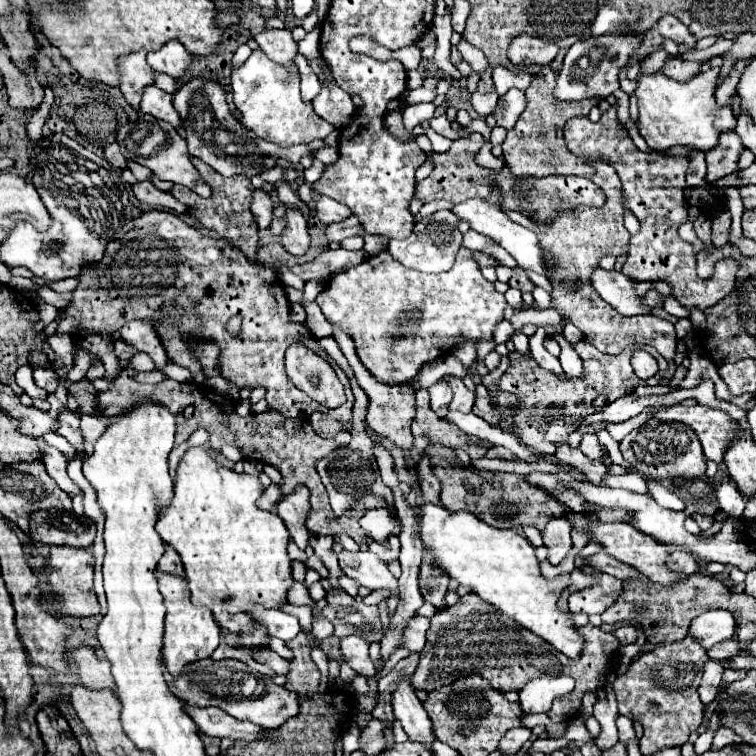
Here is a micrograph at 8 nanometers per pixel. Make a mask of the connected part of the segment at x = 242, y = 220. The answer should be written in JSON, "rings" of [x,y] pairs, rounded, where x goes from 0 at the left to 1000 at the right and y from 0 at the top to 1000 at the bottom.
{"rings":[[[253,206],[253,214],[255,220],[263,225],[266,235],[271,238],[271,243],[279,246],[279,259],[276,262],[266,262],[263,257],[258,257],[253,249],[247,246],[229,246],[224,254],[237,265],[242,267],[250,278],[247,283],[261,288],[274,304],[282,304],[287,307],[290,315],[298,315],[300,320],[306,320],[308,325],[313,325],[316,331],[321,331],[321,336],[327,341],[332,341],[332,347],[340,347],[337,344],[337,331],[340,331],[340,323],[343,323],[343,302],[337,299],[337,291],[335,291],[335,283],[329,278],[329,270],[332,270],[332,251],[335,251],[335,243],[329,241],[327,233],[319,233],[319,230],[311,230],[306,235],[298,235],[292,233],[290,228],[284,228],[279,220],[269,217],[263,209]]]}

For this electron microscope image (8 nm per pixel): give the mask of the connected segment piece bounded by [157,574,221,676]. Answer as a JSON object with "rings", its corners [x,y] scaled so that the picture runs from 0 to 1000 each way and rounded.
{"rings":[[[208,759],[210,780],[216,786],[216,799],[221,804],[218,812],[218,839],[216,839],[216,878],[224,886],[224,892],[237,892],[247,876],[263,873],[263,870],[276,870],[290,849],[292,849],[292,831],[284,823],[282,812],[276,804],[255,802],[247,786],[247,770],[242,762],[229,762],[229,759]]]}

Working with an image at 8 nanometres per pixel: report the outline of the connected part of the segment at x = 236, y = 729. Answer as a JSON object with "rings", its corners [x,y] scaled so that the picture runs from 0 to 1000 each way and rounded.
{"rings":[[[242,929],[242,939],[253,944],[263,968],[271,974],[287,974],[287,976],[303,976],[303,979],[332,979],[332,976],[343,976],[343,966],[348,966],[345,960],[337,960],[332,955],[316,955],[284,934],[263,937]]]}

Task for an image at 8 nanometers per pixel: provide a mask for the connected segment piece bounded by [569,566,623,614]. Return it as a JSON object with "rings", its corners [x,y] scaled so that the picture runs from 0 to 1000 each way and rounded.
{"rings":[[[769,749],[766,754],[784,762],[787,772],[776,775],[766,783],[758,783],[753,788],[753,807],[755,810],[774,810],[774,812],[798,812],[800,804],[806,804],[813,796],[813,791],[819,788],[821,775],[824,775],[821,767],[816,767],[806,759],[790,757],[782,749]]]}

